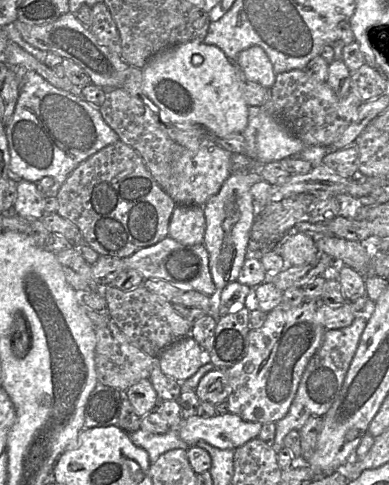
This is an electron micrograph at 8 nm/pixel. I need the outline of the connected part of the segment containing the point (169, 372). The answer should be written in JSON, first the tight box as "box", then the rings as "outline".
{"box":[157,335,202,381],"outline":[[[188,335],[166,348],[157,357],[157,362],[165,375],[184,381],[202,366],[201,352],[200,345]]]}

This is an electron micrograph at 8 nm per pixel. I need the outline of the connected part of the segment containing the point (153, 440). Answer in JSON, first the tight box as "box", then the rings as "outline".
{"box":[130,428,190,464],"outline":[[[141,428],[130,434],[134,445],[146,450],[149,461],[153,464],[159,456],[172,449],[188,449],[190,446],[179,436],[176,429],[169,429],[165,434],[152,434]]]}

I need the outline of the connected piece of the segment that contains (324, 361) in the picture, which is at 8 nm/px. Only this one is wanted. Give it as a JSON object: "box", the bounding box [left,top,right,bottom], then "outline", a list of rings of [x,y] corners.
{"box":[272,317,368,452],"outline":[[[356,317],[347,327],[325,330],[323,342],[306,366],[289,411],[275,422],[276,432],[272,447],[276,452],[284,446],[284,438],[291,430],[300,431],[310,418],[324,417],[331,408],[342,389],[368,319]]]}

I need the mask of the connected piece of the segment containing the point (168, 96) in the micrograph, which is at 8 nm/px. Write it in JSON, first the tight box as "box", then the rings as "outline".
{"box":[143,42,248,137],"outline":[[[186,42],[153,56],[143,68],[143,90],[175,124],[199,124],[217,137],[243,133],[248,124],[241,70],[214,45]]]}

